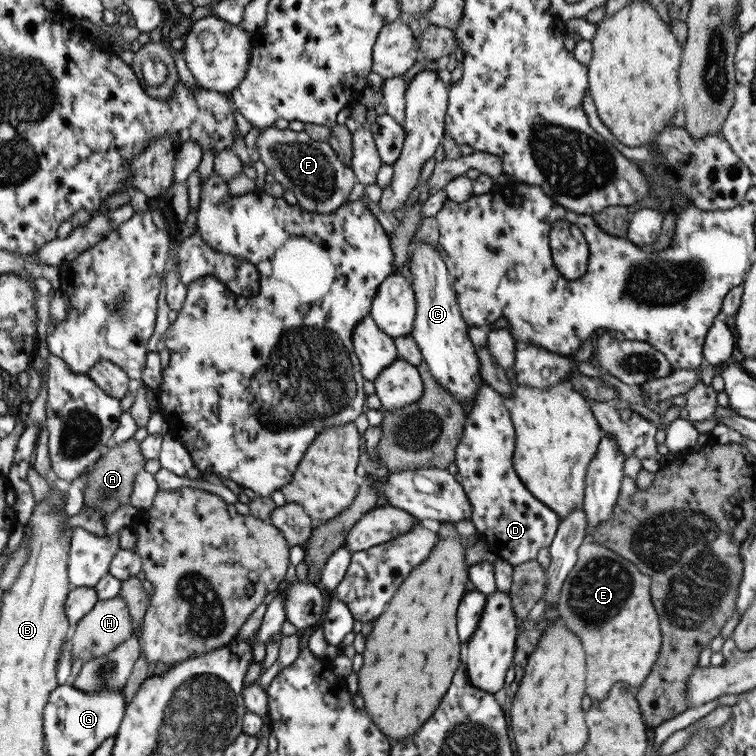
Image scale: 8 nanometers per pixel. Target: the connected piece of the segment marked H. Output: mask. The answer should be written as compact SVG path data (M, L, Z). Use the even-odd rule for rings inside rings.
M119 596L111 599L99 599L92 610L71 631L72 660L81 658L82 662L87 663L96 657L102 657L132 637L133 633L134 623L132 623L126 601Z

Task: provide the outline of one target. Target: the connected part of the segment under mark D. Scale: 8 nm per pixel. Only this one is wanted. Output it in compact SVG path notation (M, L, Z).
M482 380L478 388L477 400L467 415L467 422L464 426L462 439L455 452L455 462L458 472L455 478L462 484L470 504L472 504L472 515L470 520L474 523L479 537L488 543L488 548L503 558L513 567L537 559L538 551L542 548L549 548L554 541L557 528L559 526L559 516L548 508L546 504L540 502L527 488L521 479L517 476L514 469L514 449L516 443L515 427L511 420L509 410L504 406L504 398L498 391L494 390L488 382Z

